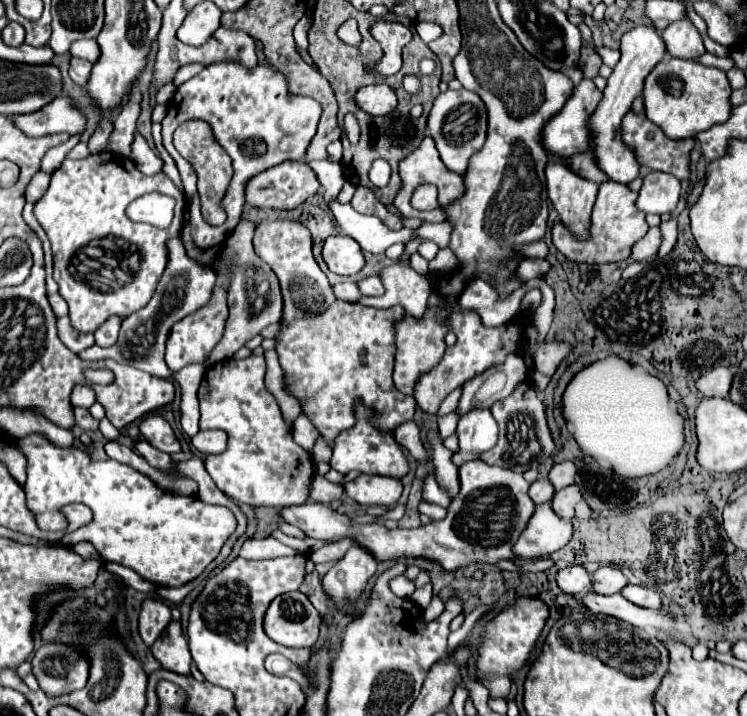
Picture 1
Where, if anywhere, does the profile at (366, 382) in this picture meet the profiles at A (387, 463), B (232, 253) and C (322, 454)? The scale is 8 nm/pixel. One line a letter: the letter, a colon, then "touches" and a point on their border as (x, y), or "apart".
A: touches (356, 420)
B: touches (270, 269)
C: touches (325, 439)

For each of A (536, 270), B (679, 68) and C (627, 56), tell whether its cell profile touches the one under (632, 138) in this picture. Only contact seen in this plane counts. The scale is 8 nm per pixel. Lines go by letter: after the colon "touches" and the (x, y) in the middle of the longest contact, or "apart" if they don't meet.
A: apart
B: touches (663, 131)
C: touches (626, 142)

